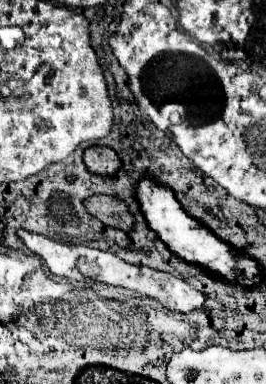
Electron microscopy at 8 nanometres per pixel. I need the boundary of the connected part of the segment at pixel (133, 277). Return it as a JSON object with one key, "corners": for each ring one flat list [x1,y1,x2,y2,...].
{"corners":[[96,251,96,253,98,253,98,263,96,263,96,267,98,267,98,281,108,283,108,285,116,285,116,287,138,291,138,293,142,293,146,297,156,299,166,309,172,309,172,311,178,311,178,313,190,313,194,309,204,307,206,295,200,293,200,291,196,291,196,289,192,289,180,277,174,277,174,275,164,273,164,271,150,269,150,267,138,267,138,265,124,263,120,257,116,257,112,253,102,253,102,251]]}

